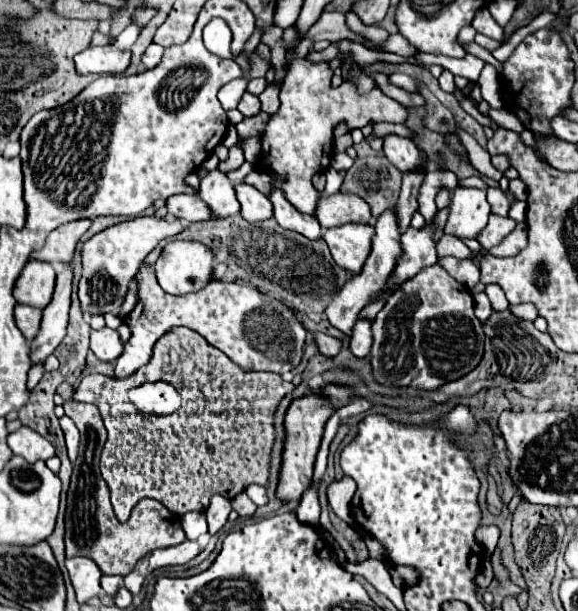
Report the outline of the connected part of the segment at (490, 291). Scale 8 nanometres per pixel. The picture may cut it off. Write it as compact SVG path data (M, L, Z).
M487 285L487 287L485 287L485 293L487 293L493 309L503 311L503 309L509 307L509 301L505 299L505 293L499 289L499 285Z

